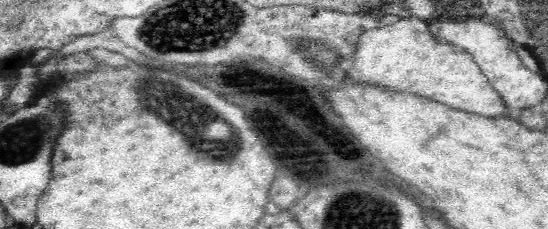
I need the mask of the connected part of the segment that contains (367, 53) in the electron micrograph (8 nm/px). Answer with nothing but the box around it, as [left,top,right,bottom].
[349,16,508,116]

